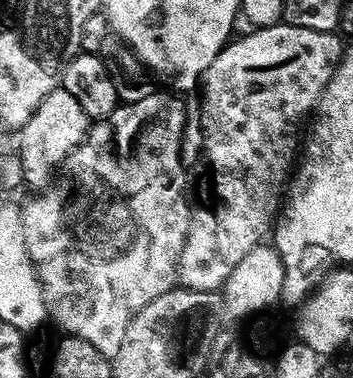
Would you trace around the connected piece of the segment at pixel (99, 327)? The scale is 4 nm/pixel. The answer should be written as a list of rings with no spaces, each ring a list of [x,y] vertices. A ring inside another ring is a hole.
[[[155,91],[144,99],[133,103],[119,104],[117,109],[112,111],[112,115],[104,121],[99,121],[90,130],[90,136],[82,142],[76,151],[68,157],[56,180],[50,188],[41,190],[36,197],[27,203],[26,209],[22,213],[22,222],[26,242],[28,243],[28,253],[34,264],[34,269],[38,272],[38,281],[42,284],[42,293],[46,296],[46,307],[48,317],[51,322],[62,328],[63,334],[88,339],[96,351],[100,351],[108,358],[114,358],[120,351],[120,343],[124,343],[124,335],[128,335],[128,329],[134,316],[152,299],[164,295],[169,289],[175,288],[178,281],[178,267],[182,263],[182,252],[184,243],[188,235],[190,226],[191,202],[188,200],[188,169],[182,159],[183,138],[186,136],[186,123],[188,120],[188,105],[181,101],[173,92],[161,93]]]

